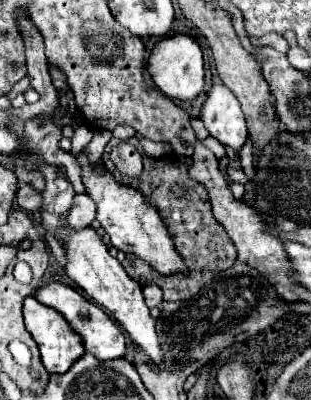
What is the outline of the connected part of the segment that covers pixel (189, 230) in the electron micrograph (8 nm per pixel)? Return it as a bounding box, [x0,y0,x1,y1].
[121,154,237,302]

